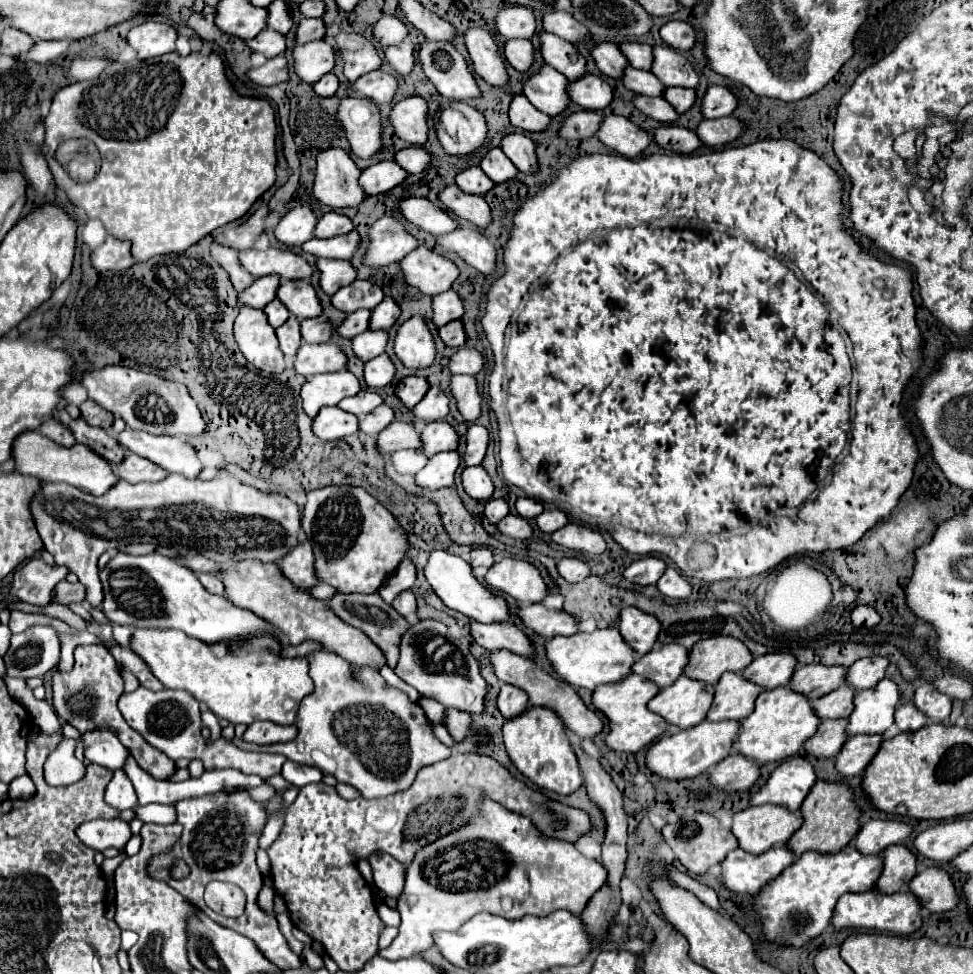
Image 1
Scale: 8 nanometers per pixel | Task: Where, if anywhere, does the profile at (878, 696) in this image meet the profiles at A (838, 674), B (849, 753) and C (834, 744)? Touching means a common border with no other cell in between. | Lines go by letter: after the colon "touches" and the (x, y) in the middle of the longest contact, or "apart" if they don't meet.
A: apart
B: touches (866, 734)
C: touches (846, 727)

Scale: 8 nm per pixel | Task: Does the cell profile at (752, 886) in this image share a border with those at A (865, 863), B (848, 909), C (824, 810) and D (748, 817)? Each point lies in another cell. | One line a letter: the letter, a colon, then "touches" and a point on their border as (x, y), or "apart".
A: touches (775, 876)
B: apart
C: touches (791, 851)
D: touches (759, 853)

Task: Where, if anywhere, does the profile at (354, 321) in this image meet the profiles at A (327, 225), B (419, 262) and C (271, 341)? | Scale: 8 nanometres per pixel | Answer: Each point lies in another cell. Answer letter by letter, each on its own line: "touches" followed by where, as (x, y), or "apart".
A: apart
B: apart
C: apart

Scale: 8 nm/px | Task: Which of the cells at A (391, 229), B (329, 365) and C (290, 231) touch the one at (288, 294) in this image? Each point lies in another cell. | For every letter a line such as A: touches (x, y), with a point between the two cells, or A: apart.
A: apart
B: apart
C: apart

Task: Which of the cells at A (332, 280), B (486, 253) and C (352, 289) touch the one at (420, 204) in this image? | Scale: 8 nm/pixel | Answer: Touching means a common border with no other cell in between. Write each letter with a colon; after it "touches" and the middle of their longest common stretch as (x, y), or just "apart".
A: apart
B: touches (447, 232)
C: apart

